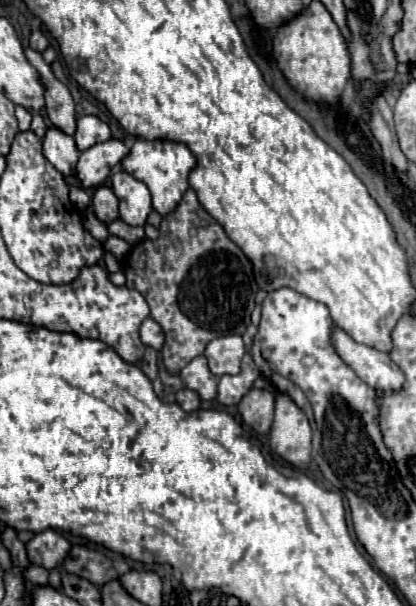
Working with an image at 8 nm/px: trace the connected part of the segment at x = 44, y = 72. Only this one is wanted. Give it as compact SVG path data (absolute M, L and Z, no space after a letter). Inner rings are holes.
M26 49L28 61L38 69L44 85L46 85L46 113L54 127L66 131L66 135L74 135L76 127L76 105L66 85L62 85L50 71L50 65L44 61L42 53L34 49Z

